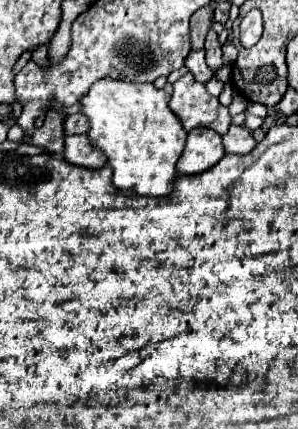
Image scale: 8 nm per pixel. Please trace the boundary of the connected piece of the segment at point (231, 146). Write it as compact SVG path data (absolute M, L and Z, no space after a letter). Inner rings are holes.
M230 125L228 133L222 139L224 139L226 153L234 153L234 155L246 155L256 147L256 141L250 135L250 131L240 125Z

